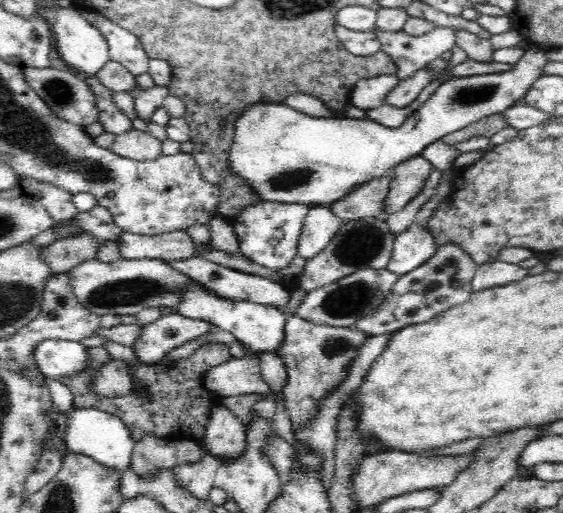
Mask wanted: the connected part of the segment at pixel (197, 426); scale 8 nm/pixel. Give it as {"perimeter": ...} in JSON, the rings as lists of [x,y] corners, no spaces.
{"perimeter":[[[207,343],[199,347],[187,358],[167,364],[132,364],[127,366],[136,389],[120,397],[100,397],[95,391],[88,391],[88,375],[78,373],[74,377],[59,379],[73,395],[73,405],[80,409],[98,409],[119,417],[130,430],[132,439],[138,443],[146,433],[155,433],[168,439],[185,439],[206,435],[206,425],[210,421],[212,407],[216,405],[217,395],[210,392],[204,384],[206,372],[233,357],[229,344]]]}

